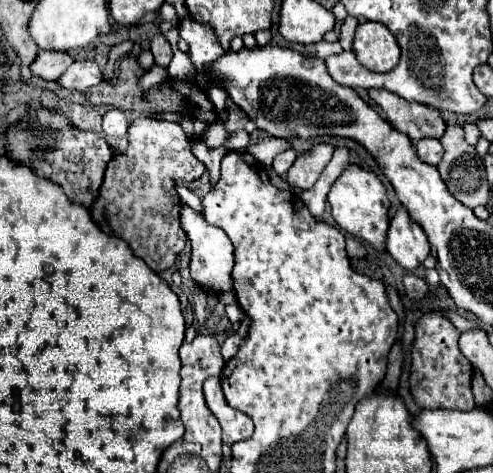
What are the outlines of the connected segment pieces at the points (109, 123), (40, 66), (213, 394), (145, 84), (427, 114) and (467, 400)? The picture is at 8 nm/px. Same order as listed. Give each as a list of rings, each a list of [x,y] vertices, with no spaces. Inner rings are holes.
[[[111,108],[111,110],[103,116],[103,132],[105,132],[107,136],[117,136],[117,138],[121,138],[121,136],[127,134],[127,126],[129,126],[129,122],[127,122],[125,114],[123,114],[119,108]]]
[[[41,50],[31,66],[31,72],[35,76],[41,76],[45,80],[57,80],[71,64],[75,62],[75,58],[67,52],[47,52]]]
[[[207,378],[203,384],[203,394],[209,410],[217,416],[223,428],[223,444],[233,446],[235,442],[247,440],[253,434],[253,420],[227,404],[227,400],[223,398],[219,378]]]
[[[153,66],[153,68],[146,72],[139,81],[139,84],[141,84],[142,88],[150,88],[151,86],[154,86],[155,84],[159,84],[165,80],[165,78],[168,77],[168,69],[162,68],[159,66]]]
[[[371,88],[369,98],[383,108],[391,126],[407,134],[413,142],[421,138],[441,138],[445,134],[445,120],[439,110],[423,104],[413,104],[393,92],[379,88]]]
[[[425,314],[415,324],[415,342],[411,352],[411,398],[419,408],[447,408],[473,410],[475,400],[471,392],[473,366],[457,348],[459,330],[441,314]]]

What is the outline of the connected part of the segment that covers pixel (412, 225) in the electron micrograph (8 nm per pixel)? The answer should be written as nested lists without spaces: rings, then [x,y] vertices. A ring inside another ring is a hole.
[[[399,206],[389,232],[387,232],[387,252],[405,268],[415,270],[429,256],[429,240],[425,230],[417,222],[411,222],[409,212]]]

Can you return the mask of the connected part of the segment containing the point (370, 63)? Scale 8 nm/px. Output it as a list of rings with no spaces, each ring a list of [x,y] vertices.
[[[363,22],[357,26],[353,52],[357,60],[373,72],[393,70],[399,62],[397,40],[387,26],[379,22]]]

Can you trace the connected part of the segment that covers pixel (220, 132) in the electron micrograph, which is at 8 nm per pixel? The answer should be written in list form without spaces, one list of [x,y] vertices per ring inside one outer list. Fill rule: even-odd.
[[[213,124],[213,128],[209,128],[205,132],[207,132],[207,136],[203,136],[201,142],[205,142],[209,148],[219,148],[229,138],[229,132],[225,130],[225,124]]]

